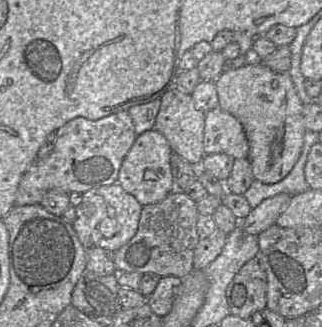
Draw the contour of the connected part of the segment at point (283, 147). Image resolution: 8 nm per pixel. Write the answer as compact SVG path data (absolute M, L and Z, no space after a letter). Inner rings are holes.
M251 59L242 67L225 68L214 82L218 108L235 116L244 128L254 179L264 184L282 181L300 157L306 132L304 104L290 75L286 72L275 72L262 62Z

